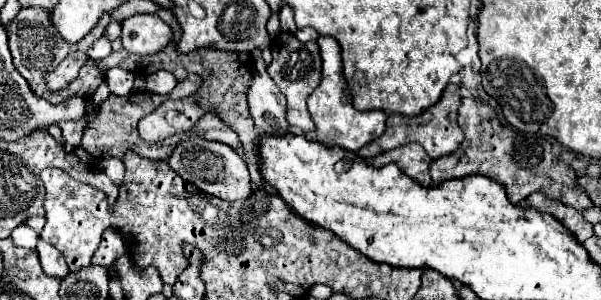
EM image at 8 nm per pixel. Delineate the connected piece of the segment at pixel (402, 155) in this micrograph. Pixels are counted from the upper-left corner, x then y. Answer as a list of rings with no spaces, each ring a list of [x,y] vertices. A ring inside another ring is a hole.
[[[406,144],[400,148],[394,148],[390,152],[382,152],[374,158],[374,166],[384,166],[384,164],[398,164],[400,170],[404,170],[410,178],[414,178],[416,182],[430,186],[432,178],[430,178],[430,156],[424,152],[424,148],[420,144]]]

